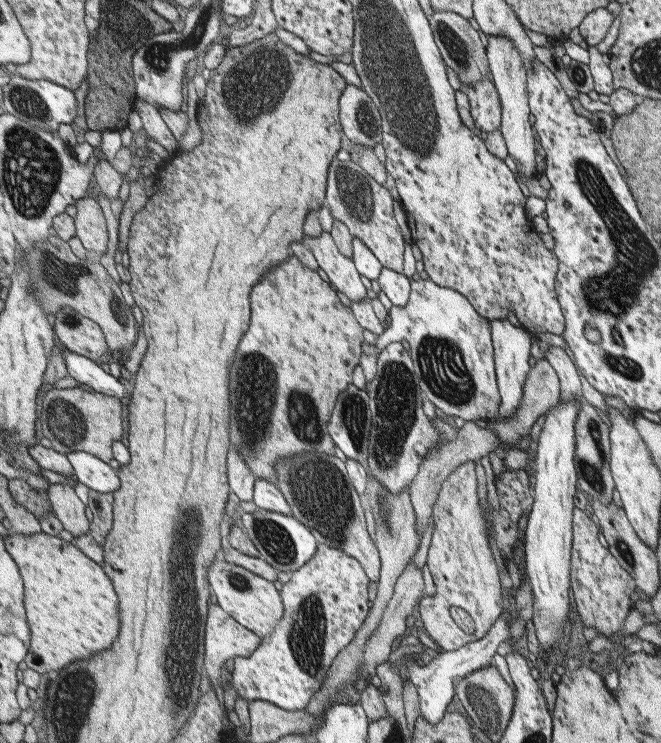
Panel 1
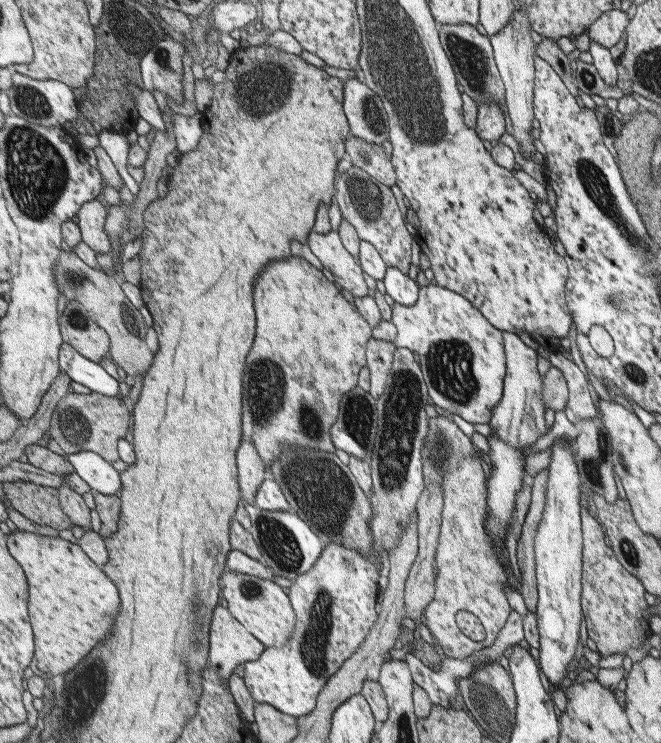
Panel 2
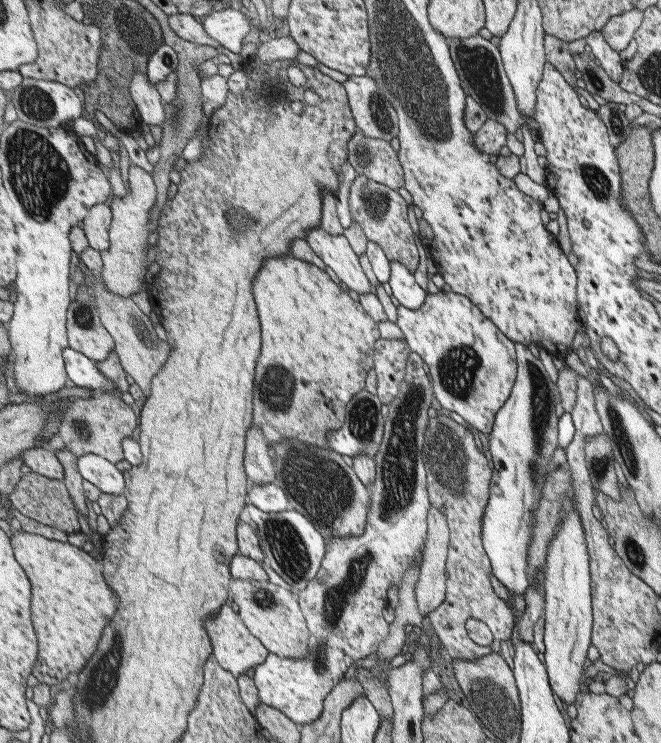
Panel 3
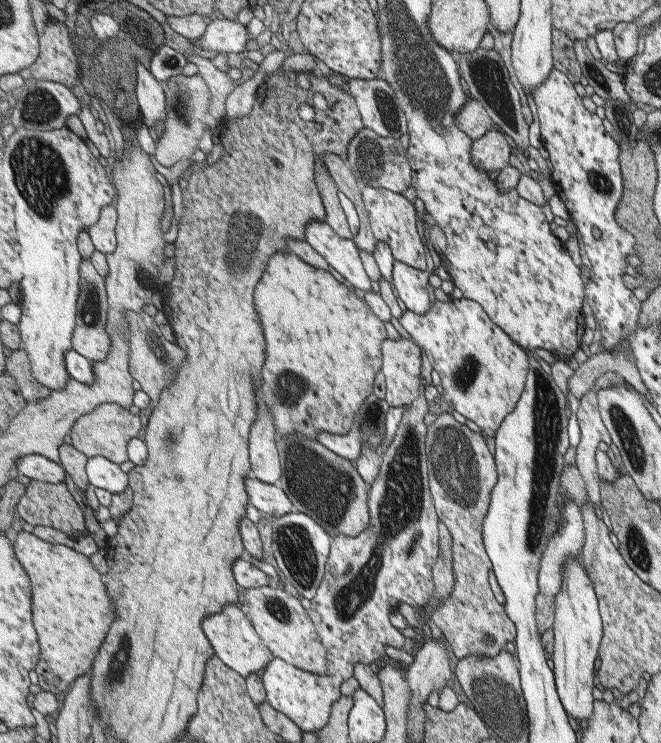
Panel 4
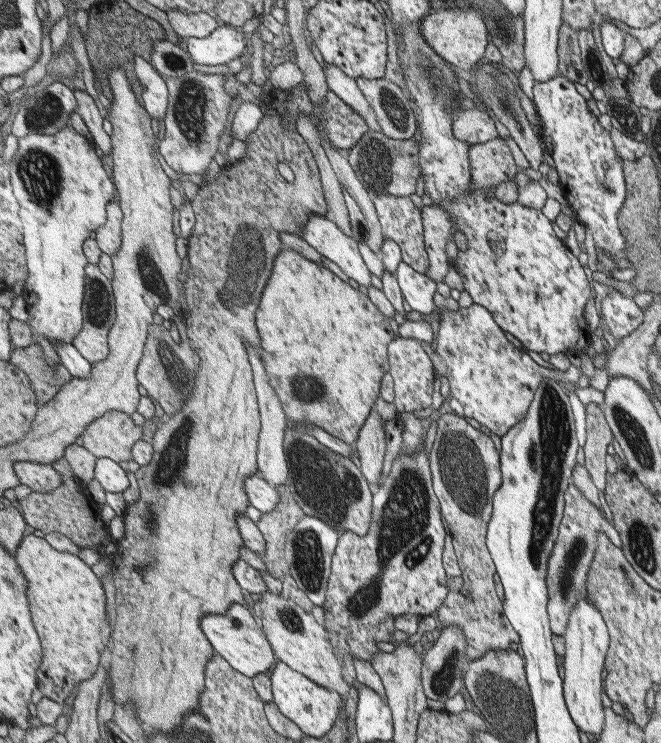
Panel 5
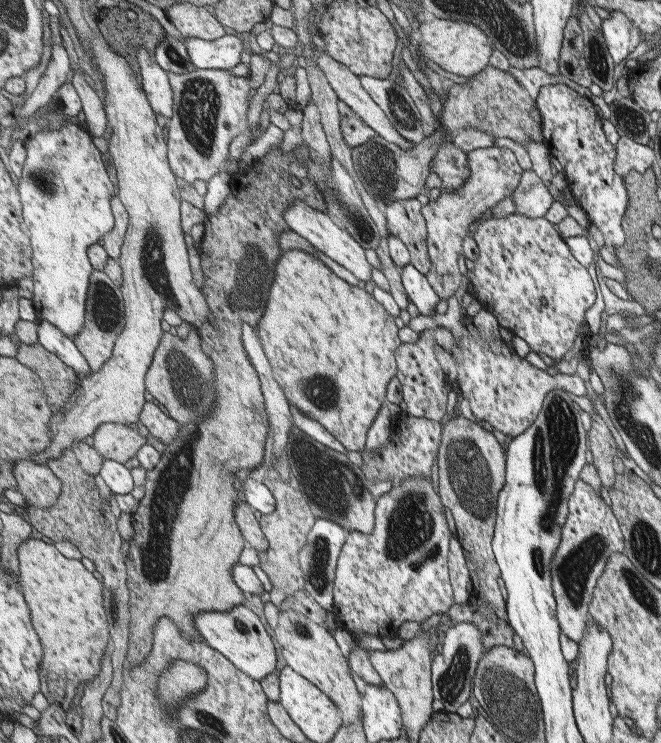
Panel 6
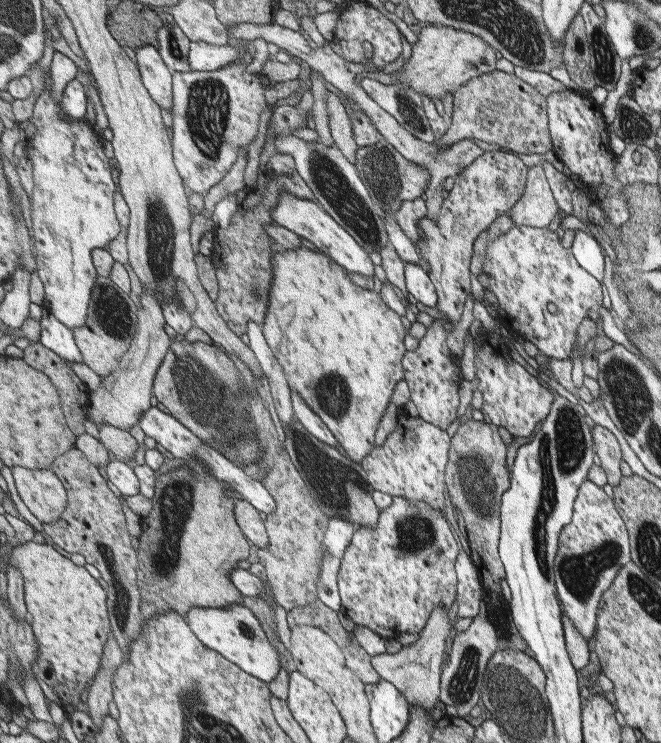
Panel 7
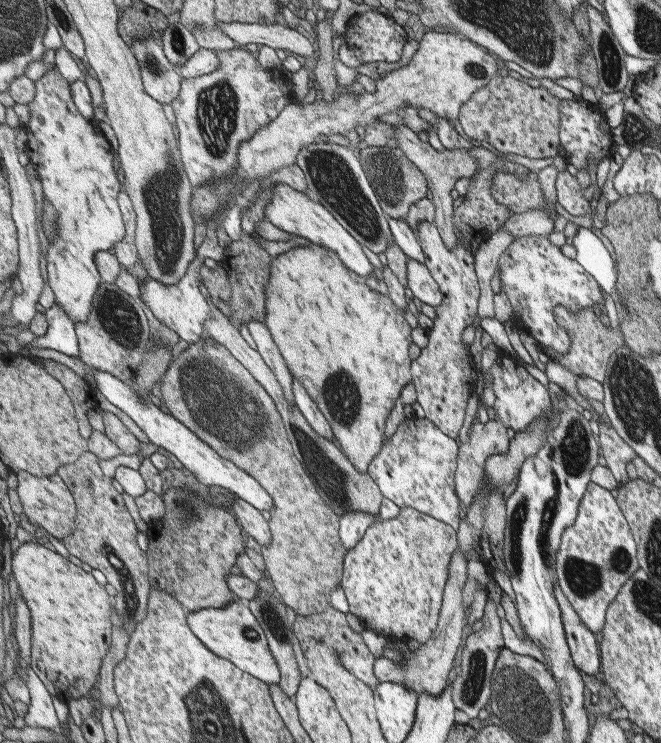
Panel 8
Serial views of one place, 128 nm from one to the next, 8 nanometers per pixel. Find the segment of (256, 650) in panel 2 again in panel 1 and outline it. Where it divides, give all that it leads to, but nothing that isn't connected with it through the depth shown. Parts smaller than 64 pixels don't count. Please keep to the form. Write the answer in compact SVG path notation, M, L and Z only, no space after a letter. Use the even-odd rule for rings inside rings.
M211 604L208 607L208 614L210 617L207 618L207 633L205 633L205 652L207 653L205 653L204 668L207 672L207 680L217 694L217 700L224 702L228 684L223 684L221 665L225 664L227 660L231 660L231 658L235 660L237 657L251 657L263 640L258 634L255 634L255 631L243 626L217 604Z

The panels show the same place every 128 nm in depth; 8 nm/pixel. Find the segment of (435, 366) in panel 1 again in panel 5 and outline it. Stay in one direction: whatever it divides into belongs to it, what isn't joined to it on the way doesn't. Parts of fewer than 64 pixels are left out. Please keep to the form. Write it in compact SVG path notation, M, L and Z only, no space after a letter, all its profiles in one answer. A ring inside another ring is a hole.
M471 303L466 308L459 307L455 311L443 308L442 311L443 313L440 313L441 321L438 322L438 336L433 334L429 323L405 319L403 323L399 324L399 337L405 339L411 338L429 343L429 345L435 342L435 338L437 339L437 348L434 351L445 363L444 376L449 383L449 398L454 398L463 407L463 417L473 418L481 426L488 428L493 436L498 438L504 435L517 421L521 421L521 418L527 412L533 392L541 378L553 379L553 381L559 382L561 385L566 386L566 388L571 388L575 382L579 382L578 378L582 373L580 368L575 368L573 364L567 370L563 370L563 372L537 366L527 354L523 354L509 340L505 340L503 332L497 328L498 323L491 320L492 314L486 307Z

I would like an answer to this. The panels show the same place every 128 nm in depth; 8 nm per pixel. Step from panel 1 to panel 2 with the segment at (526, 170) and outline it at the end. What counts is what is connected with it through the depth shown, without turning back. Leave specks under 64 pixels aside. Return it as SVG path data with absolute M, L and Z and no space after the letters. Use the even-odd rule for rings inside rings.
M525 10L514 13L509 24L503 26L499 33L488 35L493 52L493 60L499 72L499 80L503 83L505 94L505 114L511 124L511 136L517 141L518 151L522 156L530 157L535 152L530 136L531 120L534 114L533 104L533 59L535 59L535 44L530 36L531 24L527 20Z

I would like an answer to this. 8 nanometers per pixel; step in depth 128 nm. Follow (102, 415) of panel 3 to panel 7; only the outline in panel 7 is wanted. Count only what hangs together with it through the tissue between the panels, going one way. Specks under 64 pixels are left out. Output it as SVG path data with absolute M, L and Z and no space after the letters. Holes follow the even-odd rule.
M103 424L98 432L99 439L116 456L120 462L132 463L135 452L139 450L137 440L128 430L123 430L111 424Z

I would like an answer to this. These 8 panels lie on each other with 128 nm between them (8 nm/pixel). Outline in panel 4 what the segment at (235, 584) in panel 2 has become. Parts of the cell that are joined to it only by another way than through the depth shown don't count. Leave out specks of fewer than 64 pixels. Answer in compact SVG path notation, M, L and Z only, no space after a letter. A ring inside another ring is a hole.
M270 584L269 586L244 588L239 605L247 610L247 616L251 622L254 622L255 630L275 657L315 674L326 675L327 650L321 644L315 624L309 618L307 610L303 608L299 597L291 596L290 590Z

